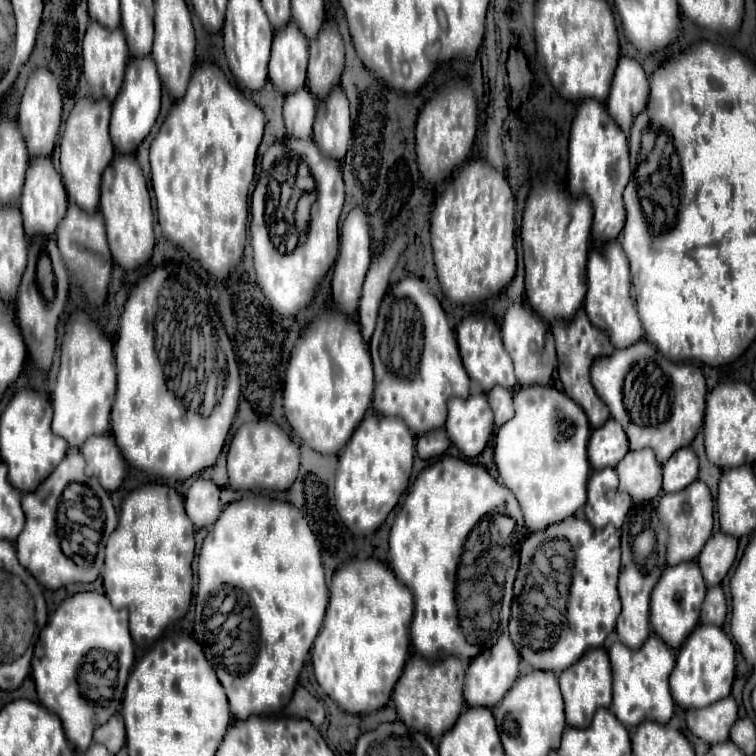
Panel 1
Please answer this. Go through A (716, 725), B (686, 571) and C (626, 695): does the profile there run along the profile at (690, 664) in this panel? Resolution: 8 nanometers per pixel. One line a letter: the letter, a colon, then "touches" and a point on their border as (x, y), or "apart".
A: touches (710, 705)
B: touches (686, 638)
C: touches (668, 681)

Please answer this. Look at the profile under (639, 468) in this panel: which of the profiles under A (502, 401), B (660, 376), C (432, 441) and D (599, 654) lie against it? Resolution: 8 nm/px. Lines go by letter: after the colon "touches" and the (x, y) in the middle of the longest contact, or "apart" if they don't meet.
A: apart
B: touches (653, 453)
C: apart
D: apart

